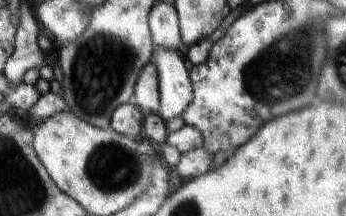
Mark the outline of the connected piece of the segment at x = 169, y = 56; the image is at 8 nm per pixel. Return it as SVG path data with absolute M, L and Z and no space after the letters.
M155 48L155 59L161 73L161 116L166 122L181 117L195 101L194 81L187 61L177 49Z

